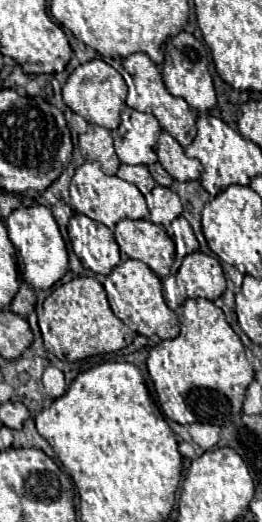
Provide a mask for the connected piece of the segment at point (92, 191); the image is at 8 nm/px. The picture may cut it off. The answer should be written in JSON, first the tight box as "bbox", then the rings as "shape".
{"bbox":[70,163,148,229],"shape":[[[84,163],[76,169],[72,183],[70,183],[70,199],[72,199],[72,207],[78,213],[88,215],[90,219],[98,223],[104,223],[108,229],[114,229],[114,225],[122,219],[146,219],[148,217],[148,205],[140,189],[120,177],[110,177],[102,173],[98,163]]]}

